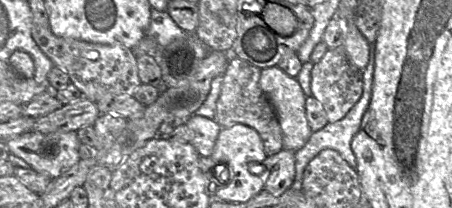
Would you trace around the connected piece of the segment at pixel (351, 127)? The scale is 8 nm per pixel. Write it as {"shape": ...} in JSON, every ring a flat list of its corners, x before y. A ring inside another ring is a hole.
{"shape":[[375,43,369,44,370,54,369,62,365,69,363,69,362,78,363,78,363,93,359,101,347,112,347,114,340,120,334,123,327,123,322,129,312,132,307,143,298,151,295,152,295,178,291,189,293,190,302,190,303,188,303,173,307,164,323,149,333,149,336,150,341,157,354,169,357,168,356,157,351,149,351,141,354,135,358,132,362,117,368,108,370,103,371,94,372,94,372,85,373,85,373,75,375,67]]}

